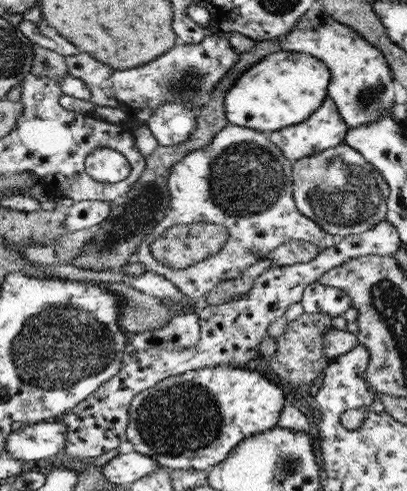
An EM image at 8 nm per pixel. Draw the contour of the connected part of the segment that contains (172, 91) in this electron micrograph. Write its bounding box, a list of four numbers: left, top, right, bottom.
[65,33,239,123]

